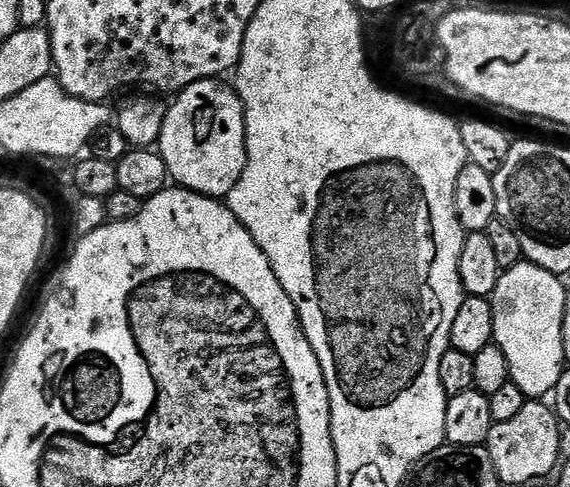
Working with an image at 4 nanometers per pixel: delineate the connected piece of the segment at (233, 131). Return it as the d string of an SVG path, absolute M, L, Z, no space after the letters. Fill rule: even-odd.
M212 78L184 88L174 100L157 141L157 151L165 158L168 177L191 192L225 198L237 186L247 161L247 131L239 93Z

